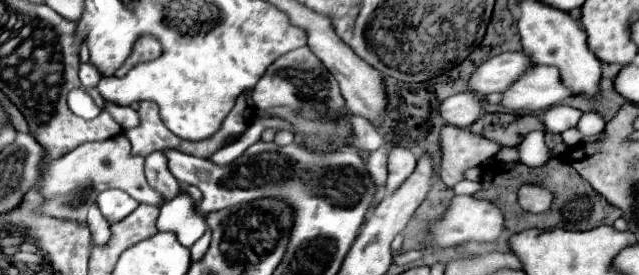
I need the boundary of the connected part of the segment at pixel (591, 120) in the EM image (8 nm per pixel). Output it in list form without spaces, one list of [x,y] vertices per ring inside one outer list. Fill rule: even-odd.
[[[585,112],[577,124],[577,128],[585,134],[585,136],[593,136],[599,134],[605,128],[605,118],[599,112]]]

